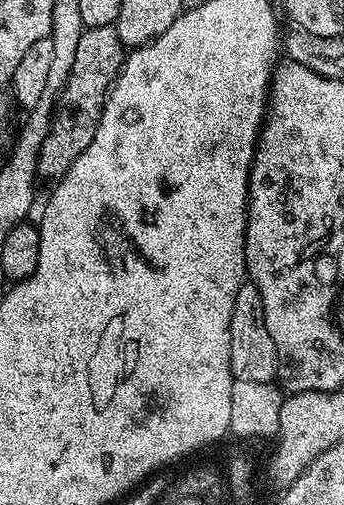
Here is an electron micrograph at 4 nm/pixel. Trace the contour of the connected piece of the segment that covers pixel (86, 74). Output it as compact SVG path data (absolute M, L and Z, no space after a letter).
M114 25L86 28L82 32L79 46L75 49L75 62L53 105L53 121L49 124L47 138L43 138L43 146L39 150L38 177L46 176L49 182L60 180L67 174L67 170L71 170L75 158L79 158L87 146L91 146L91 138L95 138L95 130L99 130L99 118L103 114L105 100L109 97L113 81L121 73L126 55L127 49Z

